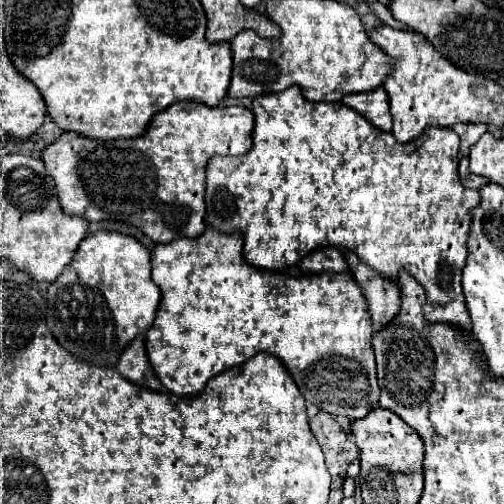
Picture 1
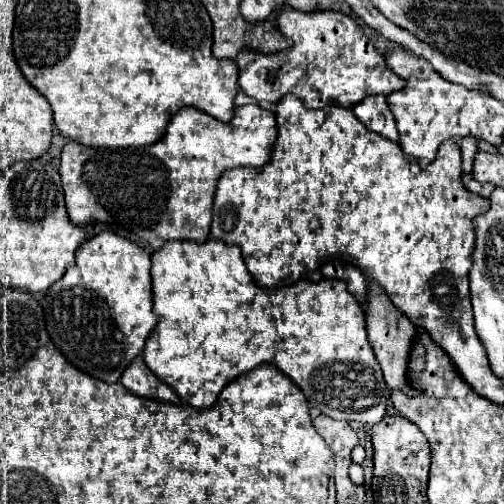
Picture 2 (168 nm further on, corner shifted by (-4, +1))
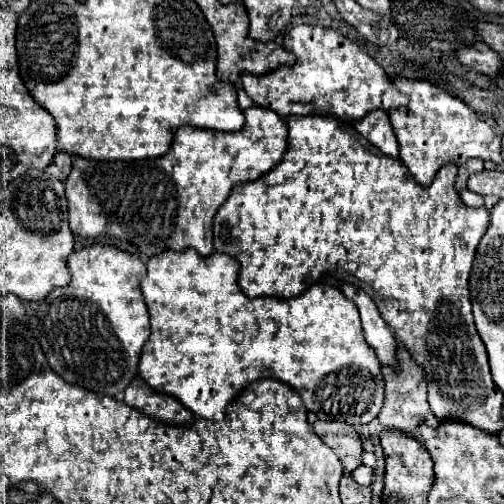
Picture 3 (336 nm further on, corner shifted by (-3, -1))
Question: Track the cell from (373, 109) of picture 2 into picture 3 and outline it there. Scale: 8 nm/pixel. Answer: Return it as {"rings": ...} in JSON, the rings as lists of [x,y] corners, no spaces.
{"rings":[[[374,110],[374,112],[366,114],[354,126],[380,152],[384,152],[386,156],[392,156],[392,158],[398,156],[398,142],[396,142],[396,136],[394,136],[394,130],[390,126],[390,120],[388,120],[386,112],[376,112]]]}

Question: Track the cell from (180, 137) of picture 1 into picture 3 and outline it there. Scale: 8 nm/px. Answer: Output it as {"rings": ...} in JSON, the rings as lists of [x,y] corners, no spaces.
{"rings":[[[252,106],[246,110],[246,126],[240,132],[216,132],[216,130],[202,130],[202,128],[194,128],[194,126],[182,126],[178,128],[178,132],[174,134],[174,142],[172,148],[166,156],[154,158],[154,160],[138,160],[138,162],[96,162],[96,160],[86,160],[76,156],[74,158],[74,166],[70,176],[66,178],[66,198],[68,198],[68,220],[70,220],[70,228],[76,236],[82,238],[98,238],[98,236],[112,236],[112,238],[120,238],[120,240],[128,240],[130,244],[134,244],[138,248],[140,254],[144,256],[156,256],[164,250],[188,250],[194,248],[198,254],[208,256],[212,254],[212,220],[214,214],[218,212],[218,208],[226,202],[226,198],[230,196],[232,188],[240,182],[250,182],[250,180],[258,180],[260,176],[264,176],[266,172],[270,172],[284,156],[286,148],[288,148],[288,140],[286,140],[288,128],[286,122],[272,110],[262,108],[262,106]]]}

